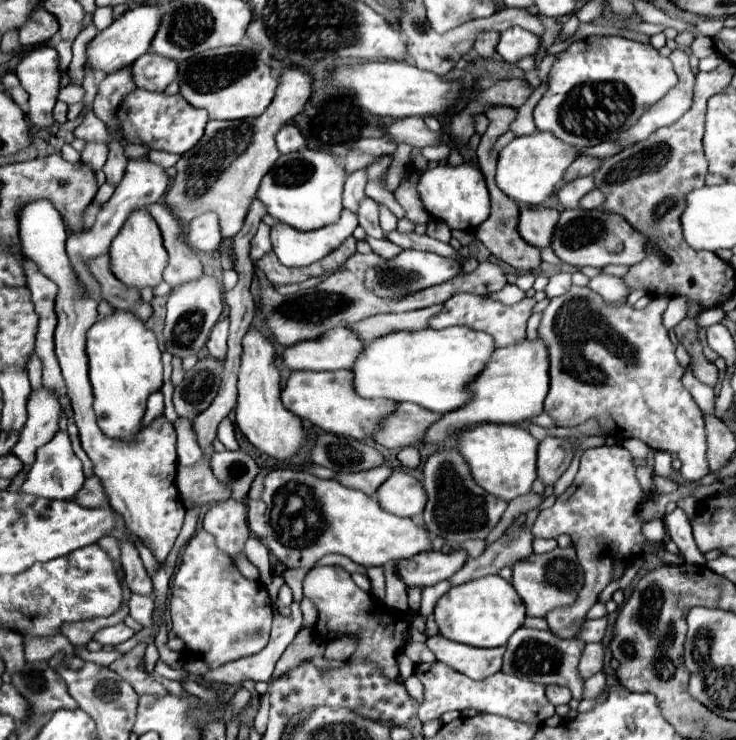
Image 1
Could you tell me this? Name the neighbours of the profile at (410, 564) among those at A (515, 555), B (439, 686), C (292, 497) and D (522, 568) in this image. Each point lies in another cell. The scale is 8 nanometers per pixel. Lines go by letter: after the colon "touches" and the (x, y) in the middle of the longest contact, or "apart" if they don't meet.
A: touches (459, 569)
B: apart
C: touches (414, 554)
D: apart

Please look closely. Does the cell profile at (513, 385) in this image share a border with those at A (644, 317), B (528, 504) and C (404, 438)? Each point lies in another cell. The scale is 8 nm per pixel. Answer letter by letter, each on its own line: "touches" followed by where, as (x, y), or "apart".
A: touches (548, 370)
B: apart
C: touches (429, 427)

